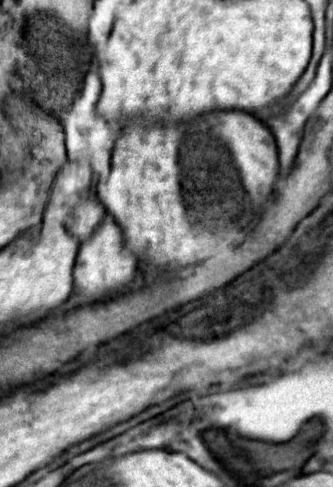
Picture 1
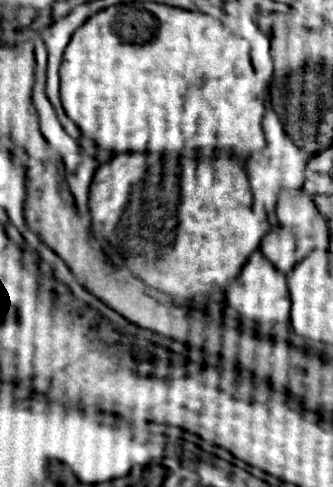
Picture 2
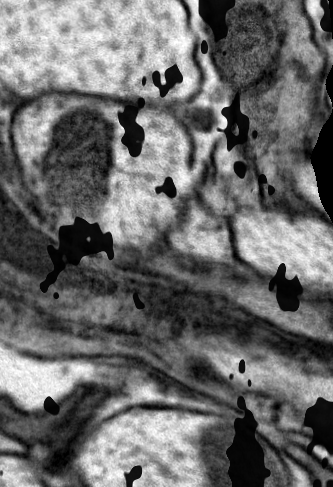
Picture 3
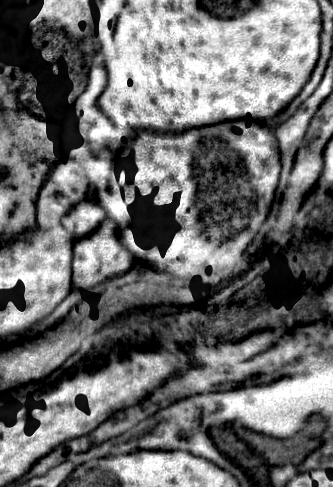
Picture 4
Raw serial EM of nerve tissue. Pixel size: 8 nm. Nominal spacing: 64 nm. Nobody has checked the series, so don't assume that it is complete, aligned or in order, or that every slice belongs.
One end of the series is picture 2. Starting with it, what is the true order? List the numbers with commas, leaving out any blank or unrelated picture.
2, 1, 4, 3

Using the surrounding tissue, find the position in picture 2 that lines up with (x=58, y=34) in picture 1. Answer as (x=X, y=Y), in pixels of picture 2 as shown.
(x=303, y=84)

